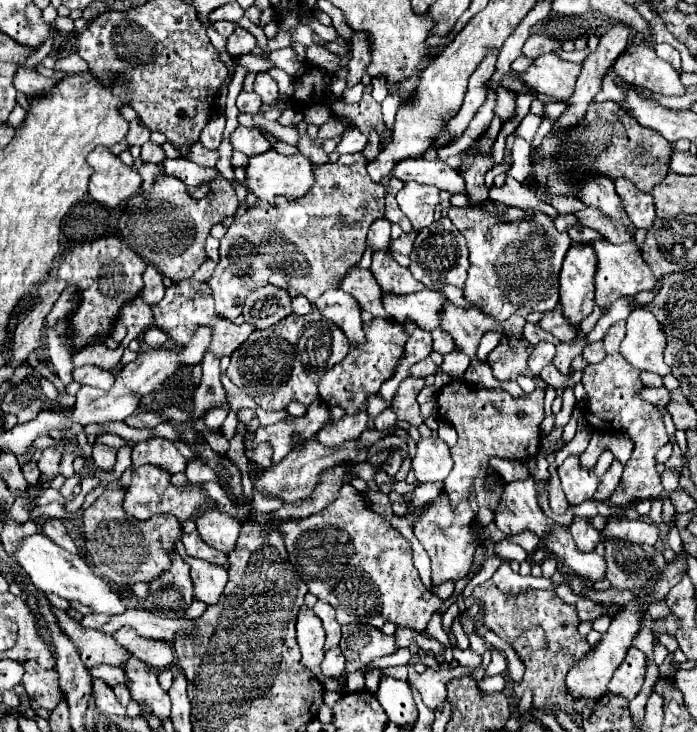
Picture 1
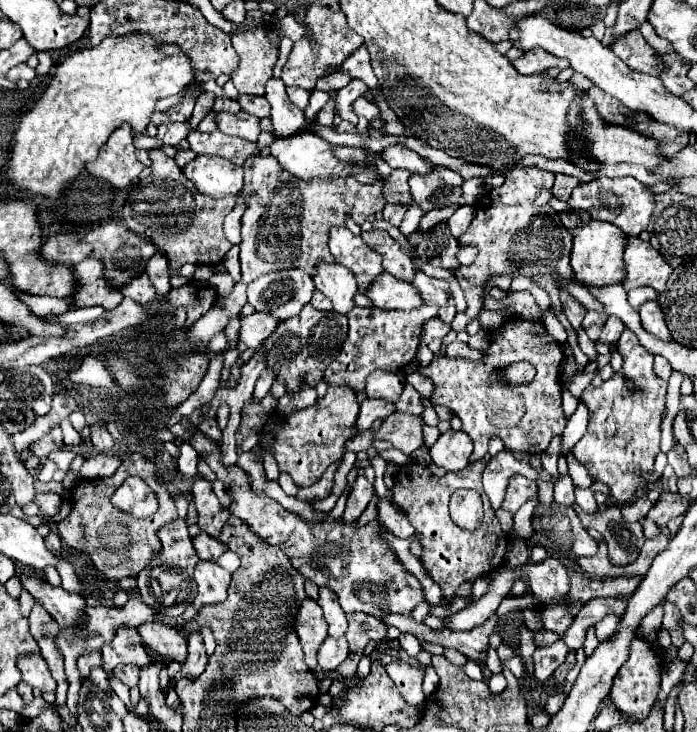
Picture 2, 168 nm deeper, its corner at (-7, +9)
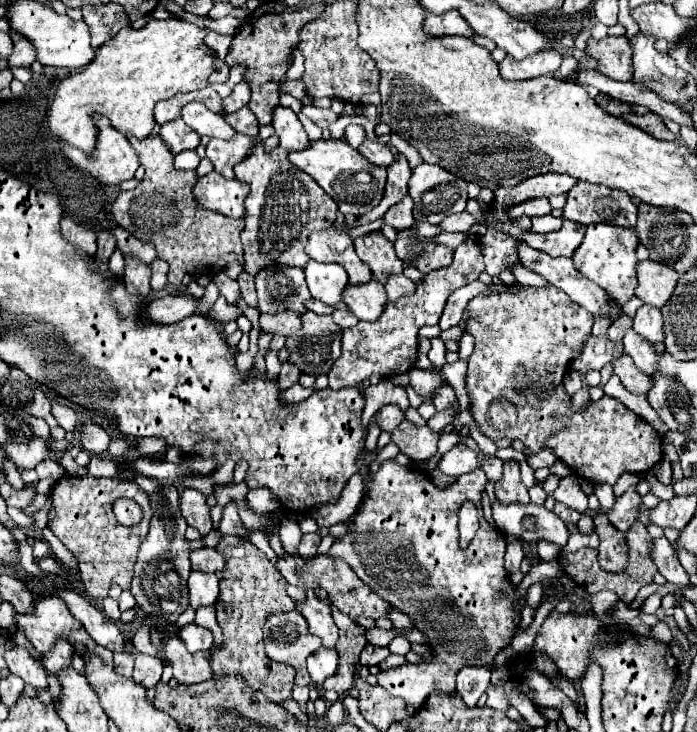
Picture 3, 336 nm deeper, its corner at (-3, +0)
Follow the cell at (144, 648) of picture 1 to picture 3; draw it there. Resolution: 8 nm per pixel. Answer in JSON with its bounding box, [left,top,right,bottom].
[163,638,213,684]

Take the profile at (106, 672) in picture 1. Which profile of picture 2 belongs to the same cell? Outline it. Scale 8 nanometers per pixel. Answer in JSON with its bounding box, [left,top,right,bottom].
[77,651,103,677]

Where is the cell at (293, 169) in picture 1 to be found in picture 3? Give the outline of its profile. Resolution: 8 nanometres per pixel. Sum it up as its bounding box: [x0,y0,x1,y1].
[289,140,387,216]

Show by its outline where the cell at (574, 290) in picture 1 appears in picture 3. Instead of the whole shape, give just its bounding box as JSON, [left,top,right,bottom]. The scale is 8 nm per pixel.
[573,224,639,304]

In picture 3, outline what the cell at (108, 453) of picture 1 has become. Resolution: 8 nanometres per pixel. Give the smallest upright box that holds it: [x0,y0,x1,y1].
[81,422,111,454]

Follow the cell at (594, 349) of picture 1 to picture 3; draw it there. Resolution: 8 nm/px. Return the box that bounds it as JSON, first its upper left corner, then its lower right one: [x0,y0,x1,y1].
[607,314,633,342]

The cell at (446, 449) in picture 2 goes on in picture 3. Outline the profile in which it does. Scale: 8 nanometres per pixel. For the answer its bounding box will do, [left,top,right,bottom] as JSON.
[437,444,479,478]

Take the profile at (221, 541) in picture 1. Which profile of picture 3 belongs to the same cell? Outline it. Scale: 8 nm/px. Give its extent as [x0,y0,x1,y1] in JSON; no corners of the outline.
[181,488,213,536]

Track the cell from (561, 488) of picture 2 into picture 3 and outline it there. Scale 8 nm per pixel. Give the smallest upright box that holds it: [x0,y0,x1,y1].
[553,502,581,524]

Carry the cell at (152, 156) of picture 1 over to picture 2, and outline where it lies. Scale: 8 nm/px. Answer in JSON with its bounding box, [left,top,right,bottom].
[157,121,191,145]

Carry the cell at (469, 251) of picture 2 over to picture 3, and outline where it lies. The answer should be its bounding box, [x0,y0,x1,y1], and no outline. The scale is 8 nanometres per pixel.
[329,240,485,390]

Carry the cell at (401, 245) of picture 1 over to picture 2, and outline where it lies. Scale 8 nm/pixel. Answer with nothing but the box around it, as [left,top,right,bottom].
[419,205,459,231]

